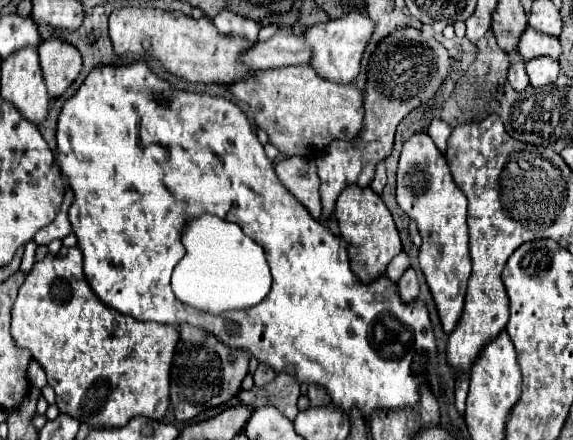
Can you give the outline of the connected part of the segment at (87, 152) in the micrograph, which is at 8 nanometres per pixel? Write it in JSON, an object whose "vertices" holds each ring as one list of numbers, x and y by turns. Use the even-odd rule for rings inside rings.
{"vertices":[[135,61,135,63,129,63,129,65,97,65,85,77,81,87,75,91,75,95,63,103,59,119,57,119,55,139,57,139,57,149,55,149,55,161,53,163,67,177,69,187,75,193,73,203,69,207,69,221,71,221,73,233,77,237,77,247,83,253,83,273,85,273,87,283,95,291,95,295,107,307,113,307,119,313,131,315,139,321,189,323,189,325,203,327,205,331,217,335,225,345,247,349,261,363,271,365,277,373,279,371,289,371,289,373,295,373,299,383,305,383,305,385,317,383,317,385,325,387,331,395,331,403,341,407,345,413,349,413,351,407,359,407,363,413,371,415,375,409,395,409,395,407,403,407,403,405,413,407,419,401,419,385,429,381,427,369,437,365,435,337,433,337,431,319,429,319,429,311,427,311,425,303,419,301,419,299,411,301,411,303,401,301,401,297,397,293,397,285,391,283,387,277,379,277,369,285,365,285,363,281,357,279,357,275,351,269,347,245,339,237,335,237,323,223,315,221,309,215,309,211,283,187,283,183,275,175,273,163,267,159,267,155,263,151,263,145,257,139,257,133,253,131,247,115,235,103,227,101,225,97,199,95,199,93,193,93,193,91,183,91,183,89,171,85,169,81,161,79,149,67,147,61],[201,213,213,213,213,215,219,215,221,219,237,223,243,229,243,233,253,237,263,247,263,251,267,251,267,263,271,267,273,285,271,285,271,291,269,291,267,299,263,299,263,303,257,303,255,307,249,307,247,311,225,311,223,315,211,315,211,313,191,311,183,303,179,303,179,299,175,299,175,295,171,291,171,273,173,273,175,265,185,255,183,243,179,239,181,237,181,225,185,223,185,219,189,215,201,215]]}

